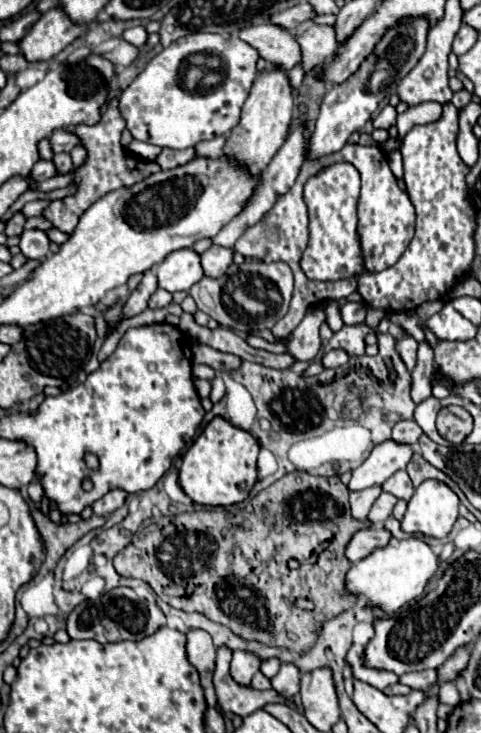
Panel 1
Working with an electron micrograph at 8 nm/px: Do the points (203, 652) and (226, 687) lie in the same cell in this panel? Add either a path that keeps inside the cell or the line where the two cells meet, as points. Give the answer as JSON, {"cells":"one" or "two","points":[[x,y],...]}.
{"cells":"two","points":[[217,648],[216,668],[213,674],[213,682],[214,687],[216,688],[216,695],[218,696],[219,705]]}

